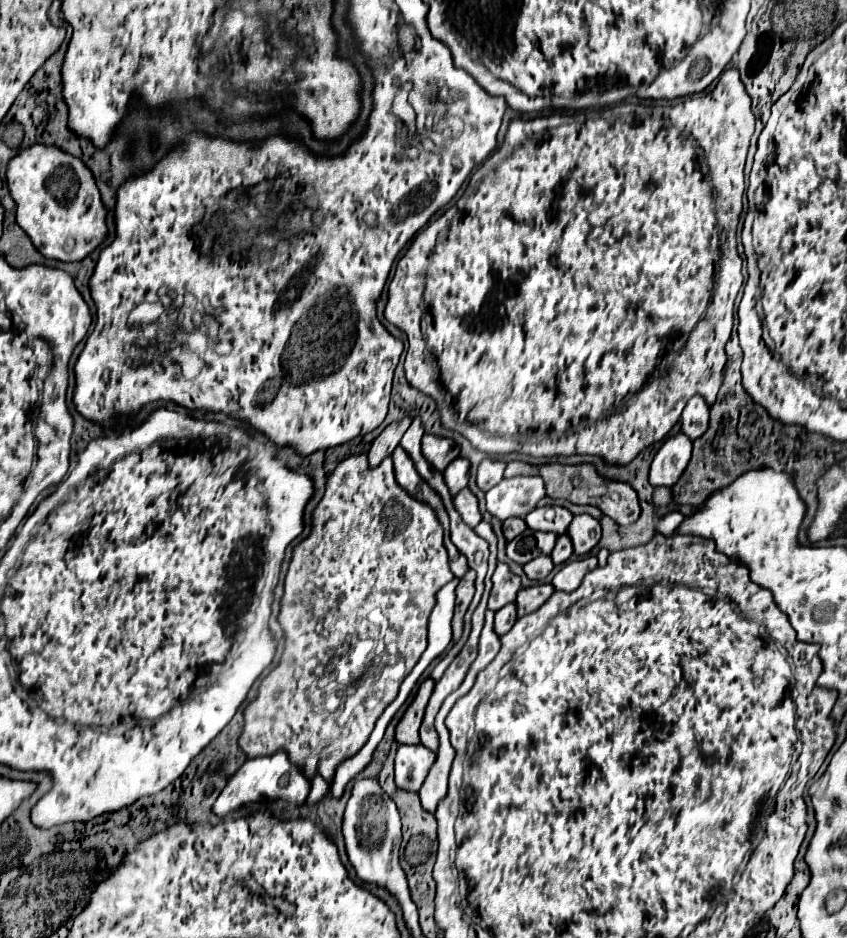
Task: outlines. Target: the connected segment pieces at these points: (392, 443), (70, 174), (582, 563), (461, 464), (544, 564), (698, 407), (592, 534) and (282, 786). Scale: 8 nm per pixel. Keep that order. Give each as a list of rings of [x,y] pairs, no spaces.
[[[406,416],[406,418],[398,420],[398,422],[392,422],[390,426],[386,426],[382,430],[382,434],[374,440],[374,444],[372,444],[370,452],[368,452],[368,464],[372,468],[376,468],[384,458],[388,458],[394,452],[394,448],[400,444],[404,432],[408,430],[410,422],[412,422],[412,418]]]
[[[34,144],[10,160],[8,188],[16,200],[18,226],[46,258],[80,262],[106,240],[106,208],[100,200],[92,172],[80,158],[74,158],[56,146]]]
[[[588,556],[588,558],[580,558],[580,560],[572,560],[568,562],[552,580],[552,586],[556,590],[562,590],[562,592],[572,592],[580,586],[582,578],[594,570],[598,566],[598,560],[596,556]]]
[[[456,458],[444,470],[444,482],[446,482],[452,496],[456,496],[462,488],[466,488],[466,484],[468,484],[468,468],[470,468],[468,460]]]
[[[540,556],[540,558],[534,558],[532,562],[526,562],[522,568],[530,580],[544,580],[550,574],[550,570],[554,568],[554,564],[552,564],[550,556]]]
[[[694,396],[692,400],[688,400],[684,412],[682,412],[682,432],[690,438],[696,440],[700,438],[706,430],[708,430],[708,404],[704,402],[704,398]]]
[[[582,514],[582,516],[574,516],[572,518],[572,524],[568,526],[566,534],[570,536],[572,540],[572,546],[574,546],[574,554],[576,556],[584,556],[588,554],[600,540],[600,522],[594,520],[592,516],[588,514]]]
[[[284,750],[274,752],[272,756],[260,756],[260,758],[250,758],[226,784],[226,788],[222,790],[222,794],[218,796],[216,804],[214,804],[214,812],[218,816],[228,816],[232,814],[232,810],[240,808],[246,802],[260,802],[260,800],[286,800],[286,802],[294,802],[298,806],[302,806],[308,798],[310,792],[310,782],[304,776],[300,766],[294,766]]]

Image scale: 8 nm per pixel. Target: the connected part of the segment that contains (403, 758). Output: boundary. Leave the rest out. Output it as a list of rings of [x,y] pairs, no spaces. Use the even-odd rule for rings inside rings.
[[[398,746],[394,768],[396,768],[396,786],[402,790],[418,792],[428,770],[432,768],[436,754],[426,746]]]

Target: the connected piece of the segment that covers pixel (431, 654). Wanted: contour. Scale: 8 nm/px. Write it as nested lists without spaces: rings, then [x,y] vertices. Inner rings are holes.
[[[454,578],[444,588],[438,590],[436,604],[434,604],[434,610],[432,610],[430,620],[428,620],[428,648],[424,650],[424,654],[420,656],[418,664],[408,674],[408,678],[420,678],[420,674],[430,666],[430,662],[434,658],[438,658],[446,650],[446,646],[450,644],[450,640],[452,640],[450,622],[452,622],[452,612],[454,612],[456,586],[458,586],[458,578]]]

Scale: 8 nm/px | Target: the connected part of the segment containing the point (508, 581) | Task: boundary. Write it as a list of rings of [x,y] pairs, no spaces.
[[[498,562],[494,574],[492,574],[492,592],[488,600],[490,610],[500,610],[502,606],[516,600],[516,594],[520,590],[520,578],[508,570],[504,562]]]

